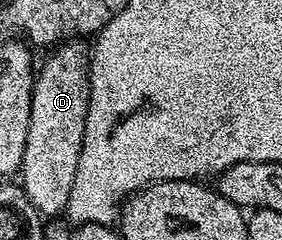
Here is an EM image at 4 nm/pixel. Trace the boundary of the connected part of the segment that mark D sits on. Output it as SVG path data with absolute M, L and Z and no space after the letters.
M77 42L57 44L47 54L48 61L39 65L38 75L32 82L30 102L30 130L26 130L26 154L22 154L19 183L41 217L59 217L70 202L70 190L78 174L78 154L82 154L82 138L88 113L88 61L89 53Z

